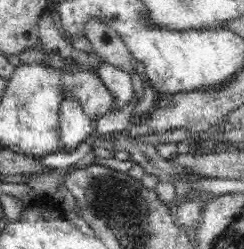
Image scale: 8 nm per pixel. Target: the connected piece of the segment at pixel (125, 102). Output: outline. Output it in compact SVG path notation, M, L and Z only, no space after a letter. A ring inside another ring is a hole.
M105 62L96 74L100 76L103 84L109 88L109 93L113 96L113 113L118 112L119 109L123 111L133 100L131 76Z

